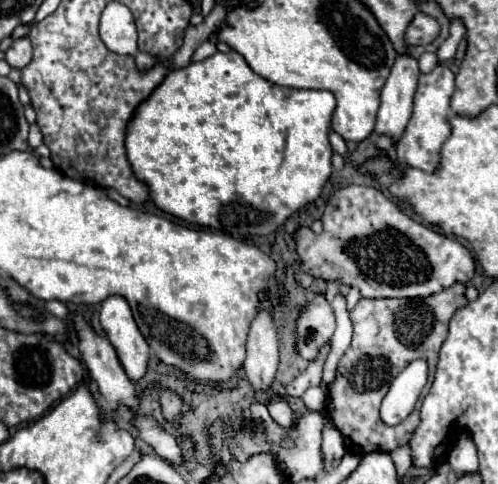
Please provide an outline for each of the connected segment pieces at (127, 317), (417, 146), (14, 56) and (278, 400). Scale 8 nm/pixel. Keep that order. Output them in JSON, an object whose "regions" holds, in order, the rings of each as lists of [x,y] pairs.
{"regions":[[[[119,295],[107,297],[107,301],[101,303],[99,315],[101,327],[105,329],[111,345],[115,347],[127,377],[131,381],[139,381],[147,371],[149,345],[137,329],[127,299]]],[[[437,65],[429,75],[419,77],[413,115],[411,115],[411,121],[409,121],[401,141],[397,143],[397,167],[399,169],[415,167],[415,169],[421,169],[427,173],[439,169],[441,147],[447,141],[447,137],[451,135],[449,117],[453,115],[453,111],[449,107],[449,99],[451,99],[453,91],[455,91],[455,75],[451,73],[451,69],[447,69],[443,65]]],[[[29,37],[15,39],[13,45],[5,51],[5,55],[7,55],[5,59],[11,67],[23,69],[31,61],[31,41],[29,41]]],[[[273,397],[269,399],[267,403],[267,409],[269,409],[269,415],[273,417],[273,421],[283,427],[285,431],[291,429],[291,411],[289,411],[289,405],[283,397]]]]}

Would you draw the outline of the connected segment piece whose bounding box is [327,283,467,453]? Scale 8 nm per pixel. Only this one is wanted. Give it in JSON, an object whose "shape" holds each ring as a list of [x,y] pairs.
{"shape":[[[455,283],[425,299],[359,299],[351,311],[353,341],[339,359],[337,377],[329,385],[327,397],[327,415],[345,441],[357,445],[363,453],[391,453],[409,441],[419,425],[419,407],[403,423],[389,427],[379,417],[381,399],[391,381],[411,361],[425,359],[429,371],[435,371],[439,349],[447,337],[447,325],[463,305],[467,305],[463,283]]]}

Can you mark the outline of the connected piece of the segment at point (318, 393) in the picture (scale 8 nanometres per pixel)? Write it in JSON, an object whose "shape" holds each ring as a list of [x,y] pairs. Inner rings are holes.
{"shape":[[[309,387],[301,399],[309,411],[321,411],[325,405],[325,393],[321,387]]]}

